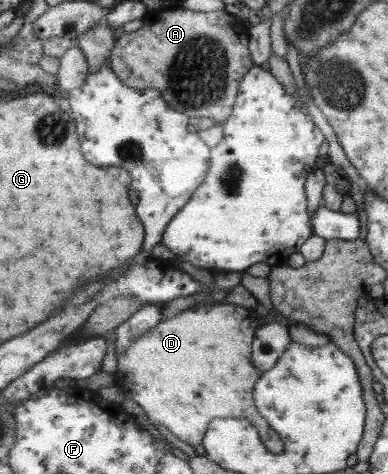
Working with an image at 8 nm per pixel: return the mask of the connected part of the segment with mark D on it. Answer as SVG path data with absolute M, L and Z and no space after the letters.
M217 297L215 305L188 308L182 312L164 319L146 334L137 337L124 353L117 355L117 373L115 385L118 385L124 395L138 403L153 423L161 423L168 427L178 439L190 444L196 449L201 443L211 419L249 419L250 423L258 425L258 435L264 447L272 453L283 452L283 441L267 421L258 413L252 401L252 389L261 376L251 362L254 334L260 323L250 309L233 303L222 304Z

